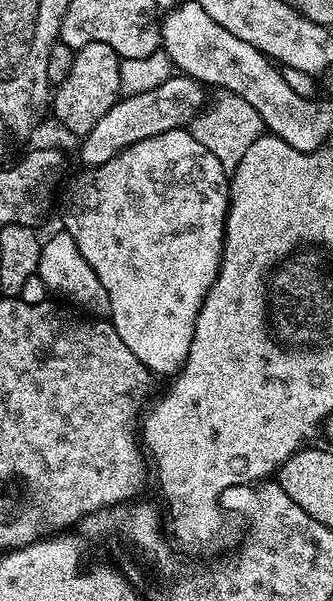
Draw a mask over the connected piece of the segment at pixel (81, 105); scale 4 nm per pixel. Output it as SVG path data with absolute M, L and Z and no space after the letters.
M90 42L75 51L73 68L69 68L69 76L61 80L54 87L53 102L55 98L55 118L71 134L82 136L89 133L93 124L113 108L113 104L119 101L121 91L121 72L119 63L121 59L109 44Z

